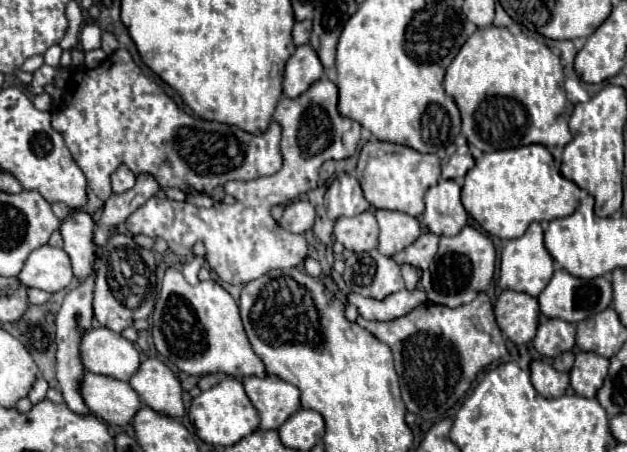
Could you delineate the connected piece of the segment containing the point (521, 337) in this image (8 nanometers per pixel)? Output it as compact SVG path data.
M503 291L495 303L497 325L515 345L525 345L535 337L539 323L539 303L535 297L517 291Z

